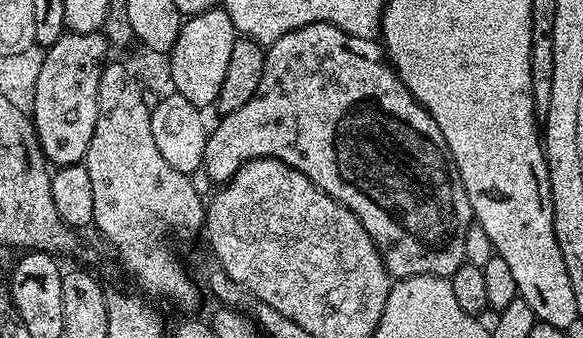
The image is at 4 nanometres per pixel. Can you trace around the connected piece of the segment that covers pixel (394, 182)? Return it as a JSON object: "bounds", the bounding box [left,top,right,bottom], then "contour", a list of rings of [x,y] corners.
{"bounds":[202,24,473,278],"contour":[[[310,24],[301,26],[273,42],[266,49],[267,61],[261,78],[261,86],[257,86],[257,94],[241,106],[241,110],[233,110],[222,117],[223,120],[214,129],[210,129],[207,141],[205,142],[204,160],[202,171],[207,172],[209,179],[215,186],[222,186],[228,180],[232,180],[245,166],[245,162],[257,158],[273,158],[293,166],[293,170],[301,170],[309,182],[313,182],[322,192],[329,194],[337,202],[341,202],[353,215],[359,219],[361,226],[373,238],[373,242],[379,247],[379,253],[383,259],[384,266],[392,277],[402,278],[404,276],[446,276],[450,278],[467,259],[465,254],[465,234],[467,227],[473,223],[471,215],[471,203],[465,194],[465,186],[459,177],[457,166],[453,162],[453,154],[445,142],[445,134],[441,134],[441,126],[433,122],[433,118],[413,98],[413,94],[401,82],[399,73],[391,67],[387,59],[386,51],[378,39],[366,40],[357,38],[345,30],[341,30],[332,24]]]}

